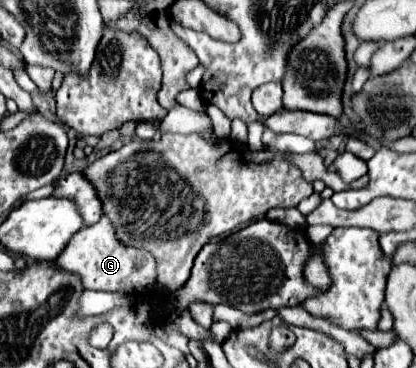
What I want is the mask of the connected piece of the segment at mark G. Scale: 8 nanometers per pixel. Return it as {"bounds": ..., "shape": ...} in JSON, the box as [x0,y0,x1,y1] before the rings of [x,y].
{"bounds":[50,216,156,292],"shape":[[[102,216],[94,226],[86,226],[78,230],[62,254],[50,262],[54,268],[68,270],[70,274],[78,274],[82,278],[82,286],[86,290],[110,290],[110,292],[148,292],[156,282],[156,262],[144,250],[134,250],[122,246],[114,238],[114,228],[110,226],[108,218]]]}

